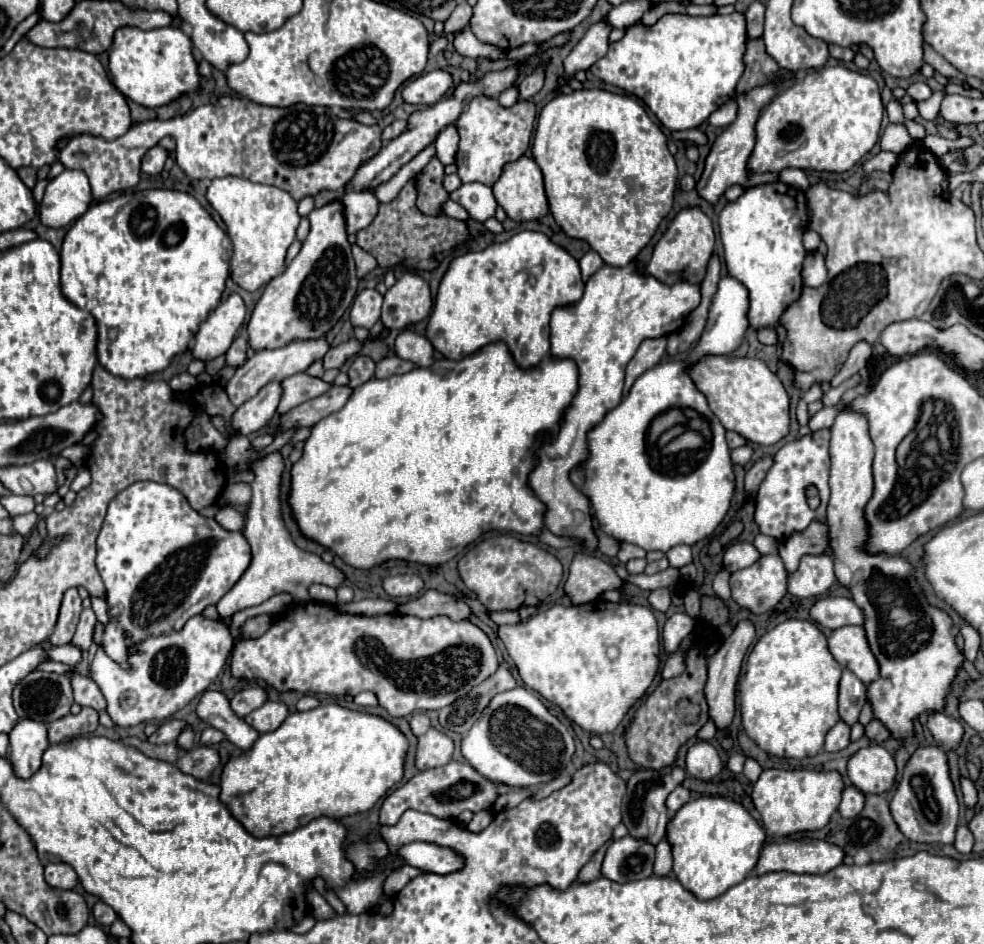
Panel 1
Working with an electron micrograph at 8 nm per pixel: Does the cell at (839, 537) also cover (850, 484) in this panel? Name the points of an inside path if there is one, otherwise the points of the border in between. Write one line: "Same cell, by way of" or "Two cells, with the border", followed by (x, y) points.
Same cell, by way of (841, 536)

